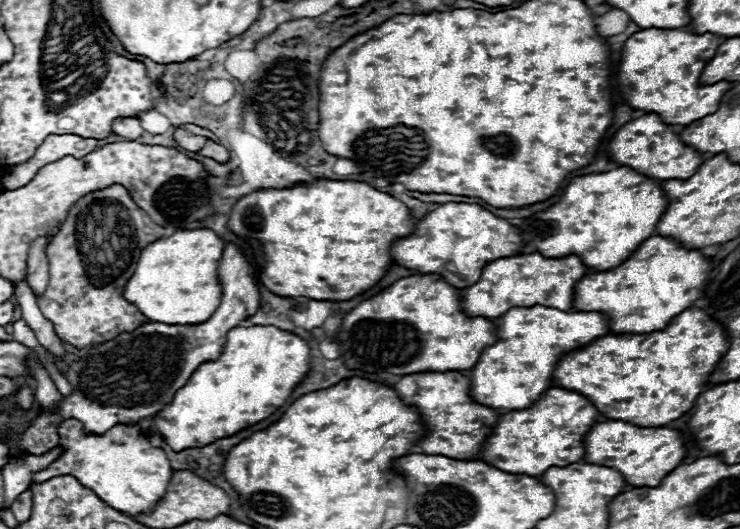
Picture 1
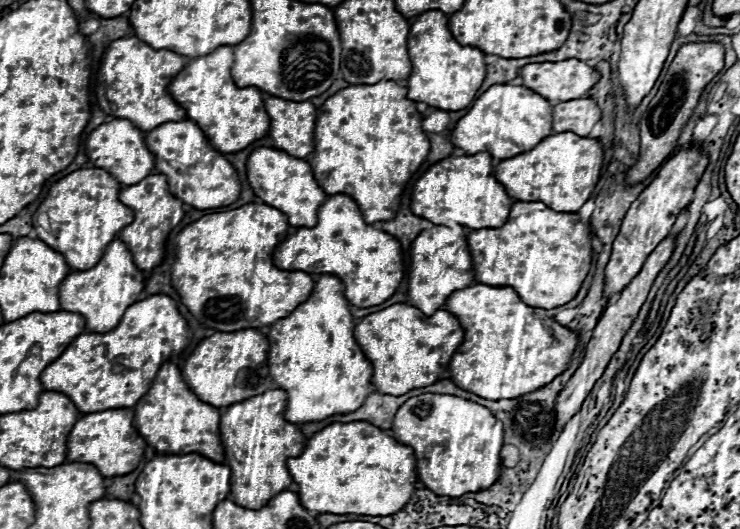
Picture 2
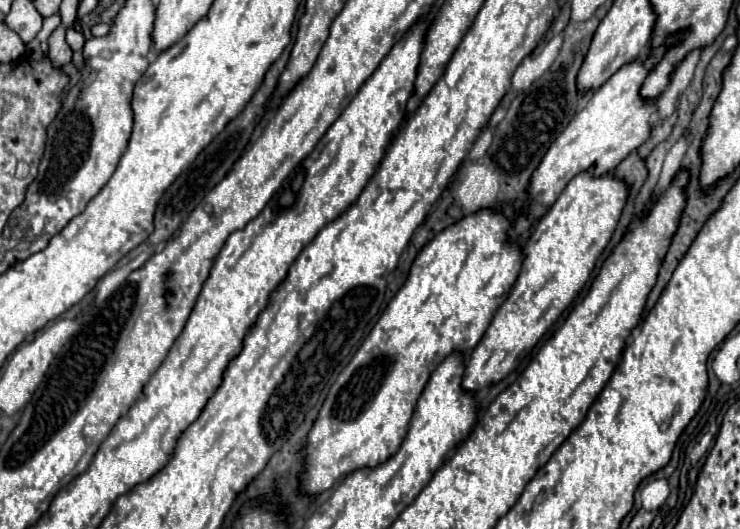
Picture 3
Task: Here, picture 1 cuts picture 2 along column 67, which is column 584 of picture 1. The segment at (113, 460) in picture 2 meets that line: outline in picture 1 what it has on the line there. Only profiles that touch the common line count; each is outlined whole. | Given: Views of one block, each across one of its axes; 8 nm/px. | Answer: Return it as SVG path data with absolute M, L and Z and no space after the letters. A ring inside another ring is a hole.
M622 420L598 422L586 436L586 458L588 464L608 466L624 474L624 480L632 486L658 486L666 474L682 464L686 458L686 446L680 432L670 428L640 428Z

